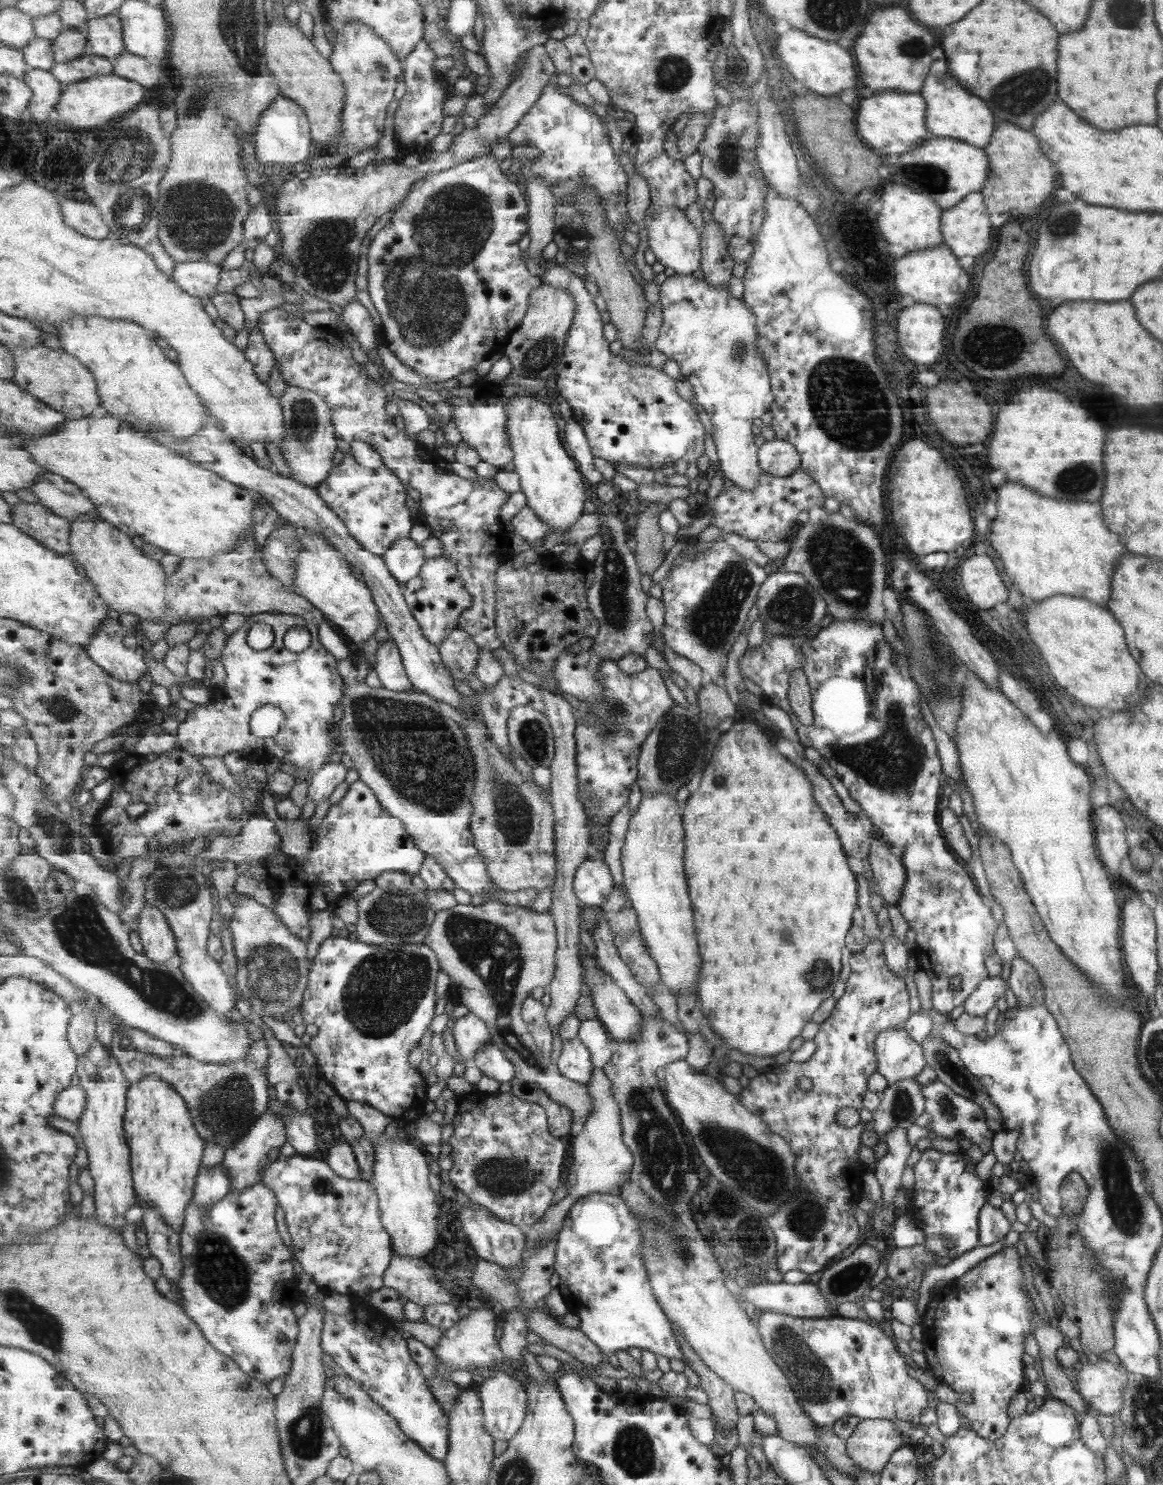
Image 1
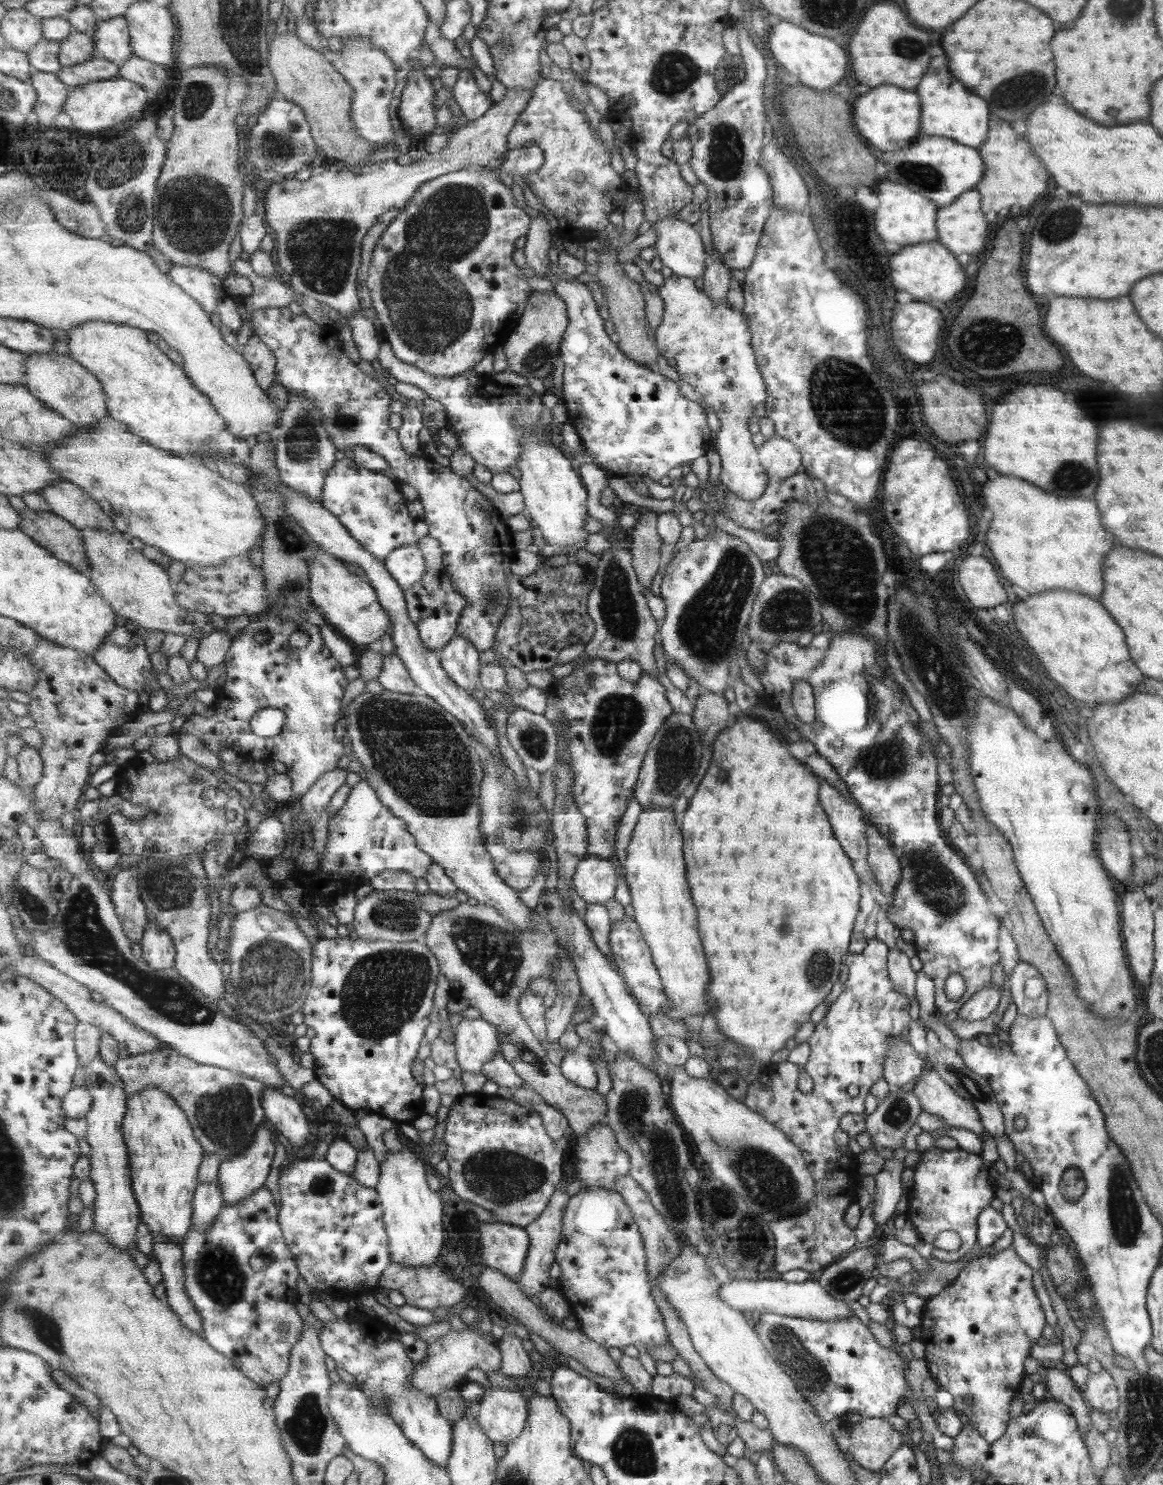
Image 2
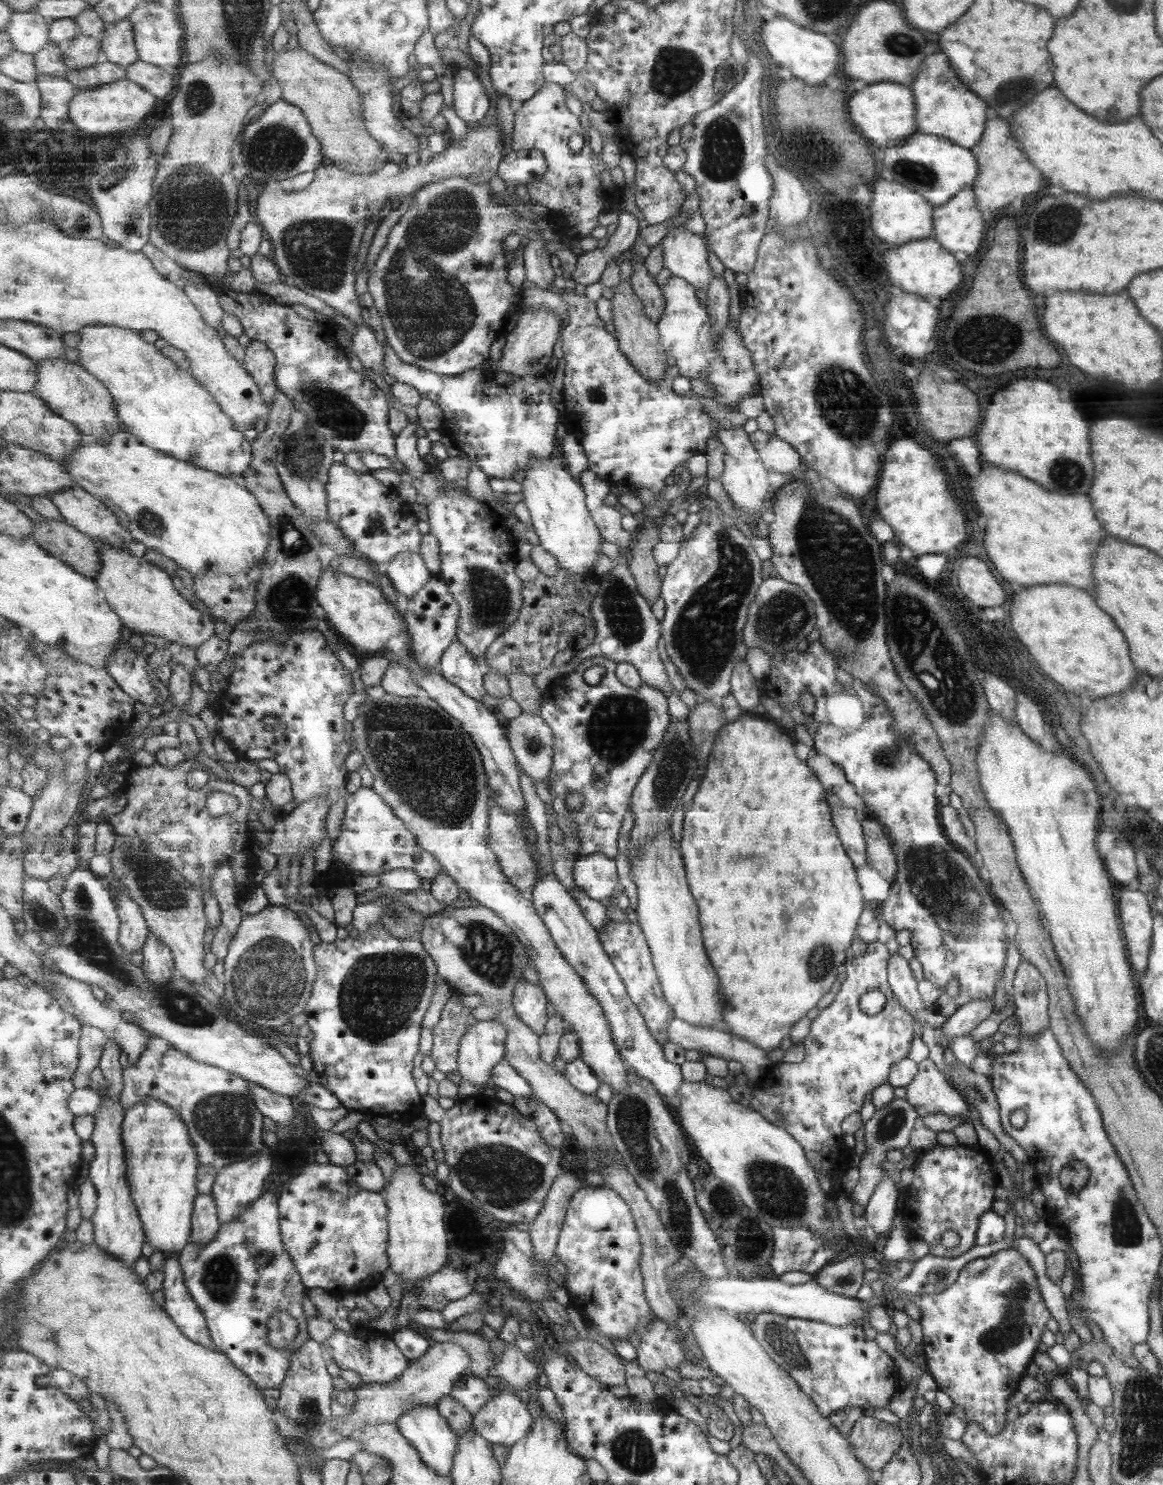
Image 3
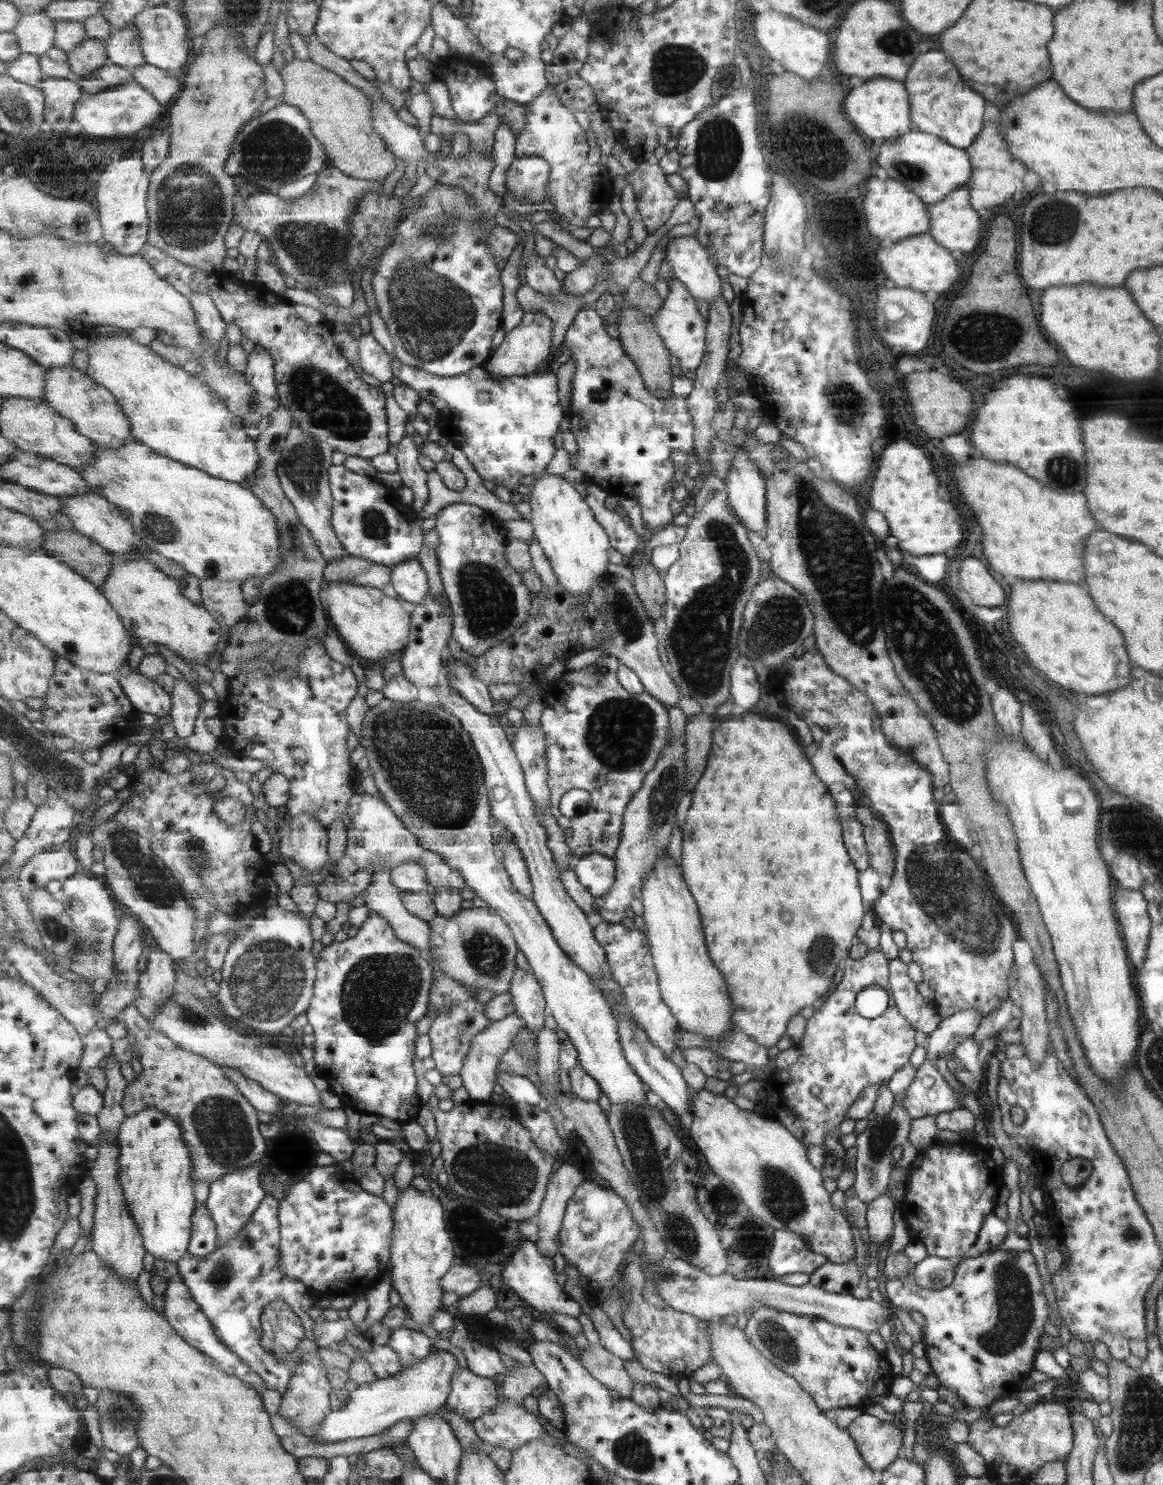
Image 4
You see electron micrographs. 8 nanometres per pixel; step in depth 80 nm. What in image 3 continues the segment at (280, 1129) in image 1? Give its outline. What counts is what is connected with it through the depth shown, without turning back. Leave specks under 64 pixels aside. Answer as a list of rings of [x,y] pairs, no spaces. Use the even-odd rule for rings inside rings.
[[[266,1146],[259,1154],[252,1156],[249,1160],[242,1160],[235,1164],[226,1166],[218,1175],[212,1190],[216,1197],[218,1217],[221,1224],[228,1224],[237,1220],[240,1216],[252,1207],[266,1192],[269,1181],[269,1174],[273,1172],[273,1157],[269,1146]]]

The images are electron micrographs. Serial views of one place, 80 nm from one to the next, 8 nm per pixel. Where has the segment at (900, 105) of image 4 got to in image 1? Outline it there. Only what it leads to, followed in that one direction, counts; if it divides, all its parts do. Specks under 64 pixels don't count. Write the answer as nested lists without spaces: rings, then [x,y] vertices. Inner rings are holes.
[[[896,90],[875,92],[871,98],[861,100],[861,110],[857,112],[857,128],[861,138],[881,150],[881,154],[903,154],[919,148],[925,139],[929,137],[925,121],[926,103],[920,93],[904,93]]]

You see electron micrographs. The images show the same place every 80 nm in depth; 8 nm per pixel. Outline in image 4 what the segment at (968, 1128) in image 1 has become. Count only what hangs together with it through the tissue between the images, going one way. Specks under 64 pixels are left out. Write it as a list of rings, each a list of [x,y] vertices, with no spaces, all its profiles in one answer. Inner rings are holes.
[[[924,1060],[917,1068],[914,1079],[903,1093],[902,1107],[911,1121],[956,1108],[953,1090],[936,1071],[933,1062]]]

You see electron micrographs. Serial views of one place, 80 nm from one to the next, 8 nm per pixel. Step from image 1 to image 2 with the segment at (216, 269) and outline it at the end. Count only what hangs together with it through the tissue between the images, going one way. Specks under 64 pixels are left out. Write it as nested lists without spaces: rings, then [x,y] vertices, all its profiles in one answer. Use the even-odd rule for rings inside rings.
[[[175,264],[169,275],[199,302],[208,314],[217,312],[225,288],[223,280],[214,272],[198,266]]]

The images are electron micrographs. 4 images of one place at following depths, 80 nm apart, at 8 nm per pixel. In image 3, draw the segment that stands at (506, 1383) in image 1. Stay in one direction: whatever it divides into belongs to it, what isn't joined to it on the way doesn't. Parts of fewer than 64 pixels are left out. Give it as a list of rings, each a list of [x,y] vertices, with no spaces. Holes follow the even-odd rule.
[[[501,1392],[474,1416],[474,1430],[493,1446],[513,1447],[529,1436],[535,1418],[516,1394]]]

